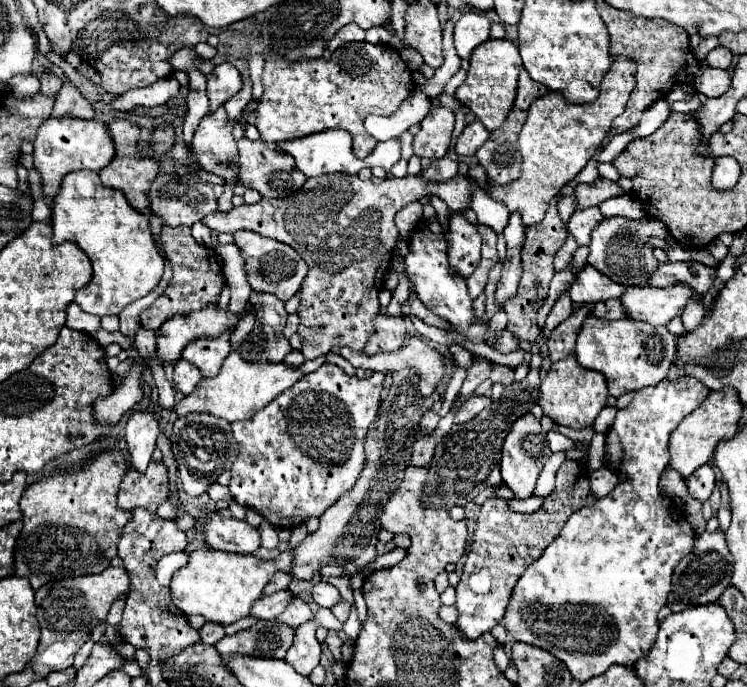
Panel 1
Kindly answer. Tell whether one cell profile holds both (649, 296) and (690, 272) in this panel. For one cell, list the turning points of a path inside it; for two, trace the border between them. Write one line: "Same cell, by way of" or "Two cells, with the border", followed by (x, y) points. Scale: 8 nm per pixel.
Two cells, with the border (648, 286), (667, 288), (685, 285), (685, 287), (689, 287), (690, 290), (696, 292), (696, 294), (699, 295), (699, 297), (701, 298)

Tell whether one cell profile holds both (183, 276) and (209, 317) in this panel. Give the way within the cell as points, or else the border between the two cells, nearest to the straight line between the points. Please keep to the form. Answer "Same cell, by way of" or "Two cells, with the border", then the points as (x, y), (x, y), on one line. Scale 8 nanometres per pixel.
Two cells, with the border (156, 332), (163, 326), (163, 323), (166, 323), (173, 317), (186, 317), (192, 312), (217, 304)

